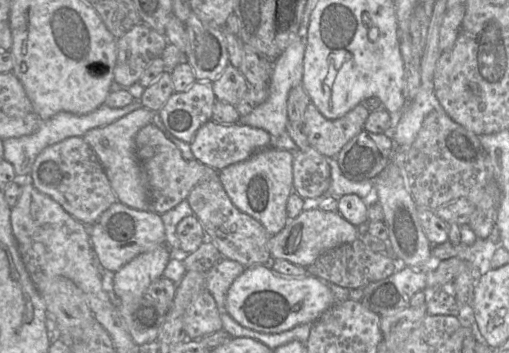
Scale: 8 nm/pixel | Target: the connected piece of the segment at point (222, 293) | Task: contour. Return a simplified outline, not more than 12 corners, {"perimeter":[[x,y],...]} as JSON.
{"perimeter":[[222,258],[206,273],[206,289],[220,313],[230,286],[245,269]]}

